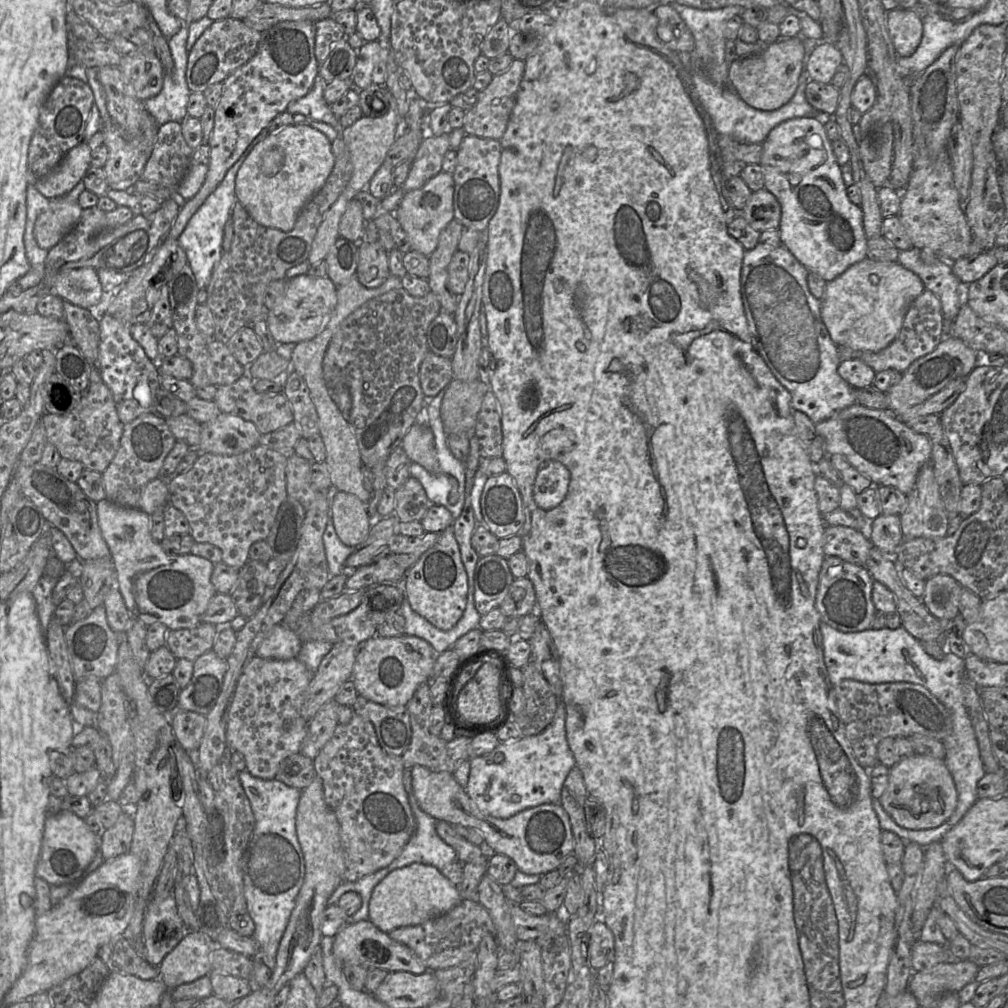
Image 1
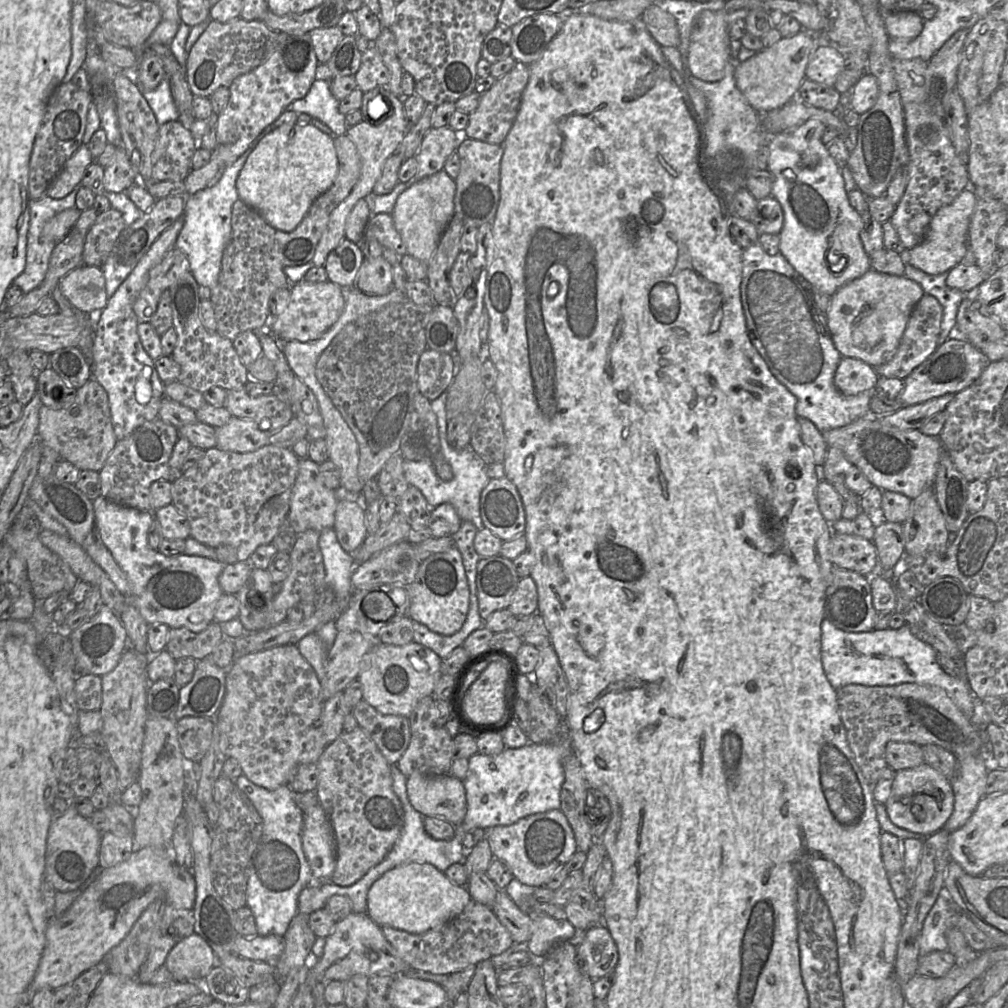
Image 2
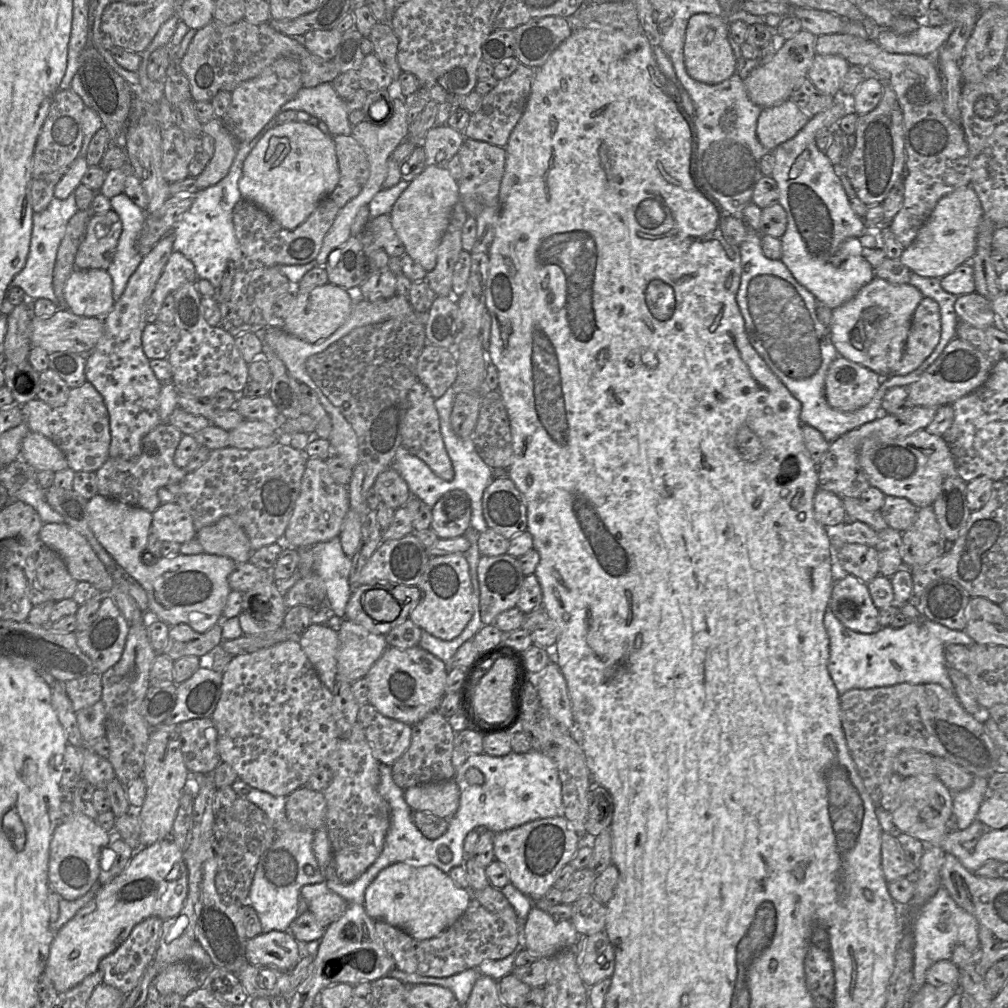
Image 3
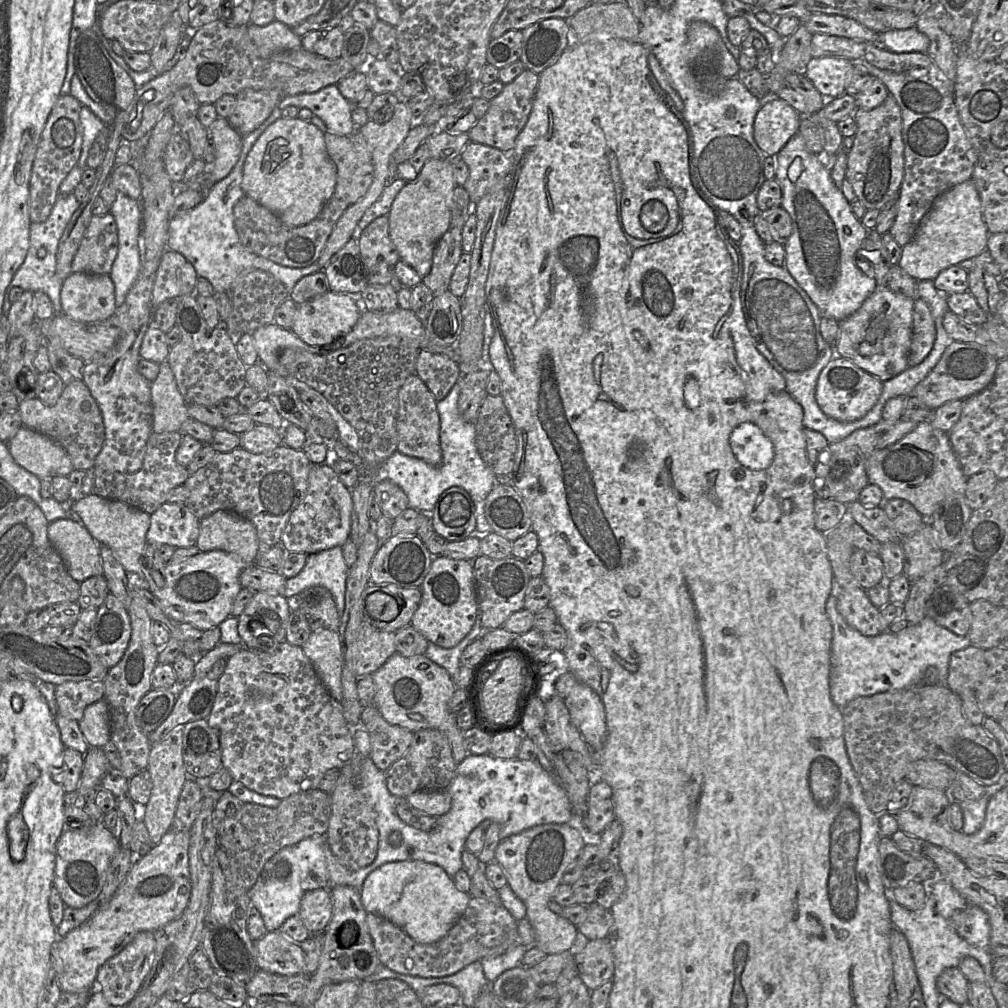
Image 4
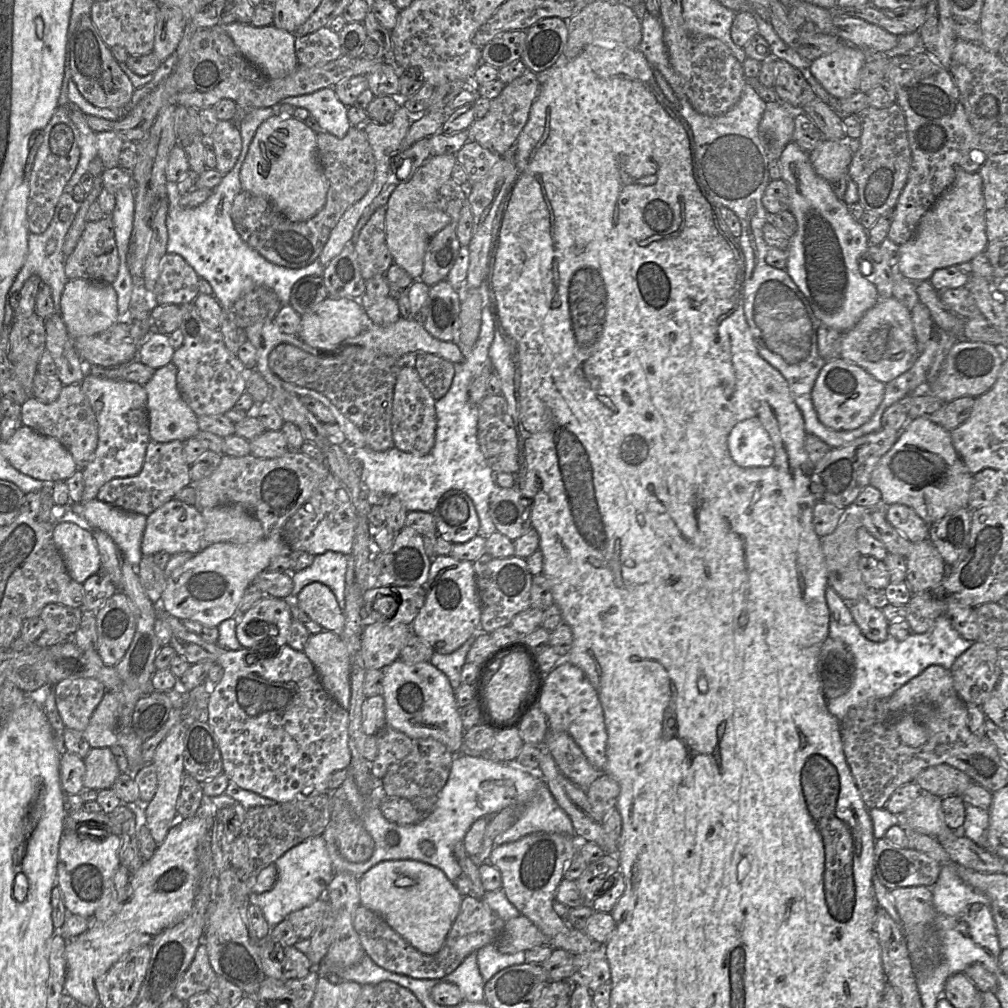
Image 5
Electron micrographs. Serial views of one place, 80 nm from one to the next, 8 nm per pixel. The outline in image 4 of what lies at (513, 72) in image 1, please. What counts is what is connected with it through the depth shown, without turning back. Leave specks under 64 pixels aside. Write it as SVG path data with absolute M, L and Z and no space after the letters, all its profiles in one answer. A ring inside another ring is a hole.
M529 69L504 85L503 90L492 100L486 114L478 119L469 130L470 141L497 148L505 153L512 152L519 134L524 129L533 107L533 100L539 83L539 75Z

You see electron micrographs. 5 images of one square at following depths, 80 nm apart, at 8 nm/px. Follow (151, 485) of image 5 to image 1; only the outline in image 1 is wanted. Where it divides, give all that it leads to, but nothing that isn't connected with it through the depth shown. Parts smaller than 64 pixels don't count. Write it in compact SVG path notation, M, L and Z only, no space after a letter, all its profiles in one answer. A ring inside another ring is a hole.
M155 412L143 413L124 425L119 448L108 467L101 473L106 499L123 507L139 509L145 485L160 476L160 470L176 438L165 419Z

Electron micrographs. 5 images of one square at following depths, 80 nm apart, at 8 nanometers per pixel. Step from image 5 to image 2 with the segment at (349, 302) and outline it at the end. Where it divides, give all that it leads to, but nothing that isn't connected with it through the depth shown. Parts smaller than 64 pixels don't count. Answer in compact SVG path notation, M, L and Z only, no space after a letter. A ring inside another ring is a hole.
M302 280L292 284L287 308L281 314L272 316L266 330L283 342L311 342L323 336L339 319L344 307L345 296L339 285L329 280L317 283Z

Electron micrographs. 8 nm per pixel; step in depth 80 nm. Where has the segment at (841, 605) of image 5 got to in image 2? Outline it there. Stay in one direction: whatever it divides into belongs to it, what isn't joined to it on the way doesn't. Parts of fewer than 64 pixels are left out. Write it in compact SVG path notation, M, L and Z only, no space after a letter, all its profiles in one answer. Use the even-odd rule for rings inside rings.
M828 619L821 622L821 661L823 671L831 686L837 690L848 684L864 686L891 686L902 683L917 683L943 688L959 710L976 726L981 724L978 700L973 695L966 679L964 659L961 675L952 677L938 664L937 651L915 637L908 625L899 629L847 632L835 627Z

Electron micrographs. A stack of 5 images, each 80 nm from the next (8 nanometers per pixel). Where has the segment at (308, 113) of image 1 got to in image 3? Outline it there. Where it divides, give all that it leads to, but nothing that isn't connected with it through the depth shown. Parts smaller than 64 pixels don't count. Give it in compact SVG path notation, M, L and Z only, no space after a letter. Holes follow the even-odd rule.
M332 83L302 87L292 100L280 108L280 112L287 110L305 111L320 119L327 125L332 136L352 133L353 127L349 122L344 99L337 94Z

